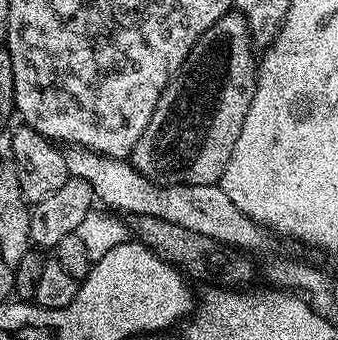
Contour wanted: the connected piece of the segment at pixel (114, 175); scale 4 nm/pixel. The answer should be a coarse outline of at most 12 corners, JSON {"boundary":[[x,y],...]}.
{"boundary":[[65,150],[107,210],[152,215],[247,254],[269,254],[221,184],[159,185],[129,160]]}

